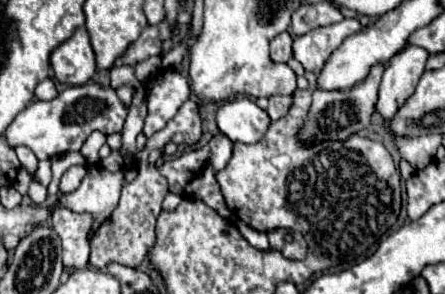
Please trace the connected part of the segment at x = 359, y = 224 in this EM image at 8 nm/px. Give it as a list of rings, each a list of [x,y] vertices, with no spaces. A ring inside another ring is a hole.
[[[296,89],[290,113],[270,123],[262,141],[234,143],[232,159],[222,171],[218,171],[216,179],[228,209],[244,223],[250,223],[250,227],[264,233],[278,227],[302,231],[308,239],[308,257],[304,263],[312,273],[316,273],[330,267],[356,263],[356,259],[366,255],[370,247],[376,245],[380,237],[396,223],[400,213],[400,173],[382,143],[360,135],[352,135],[348,141],[326,141],[322,145],[302,149],[296,139],[296,131],[302,127],[310,103],[312,93],[308,89]]]

